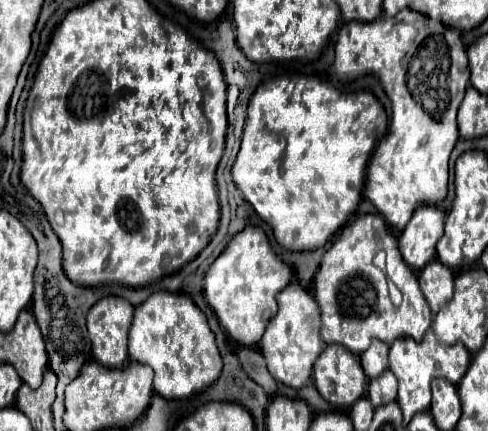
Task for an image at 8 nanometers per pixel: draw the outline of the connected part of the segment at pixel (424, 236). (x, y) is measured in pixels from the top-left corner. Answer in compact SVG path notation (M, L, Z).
M418 207L410 223L398 237L398 249L404 261L422 271L436 259L436 243L444 233L444 211L438 207Z

